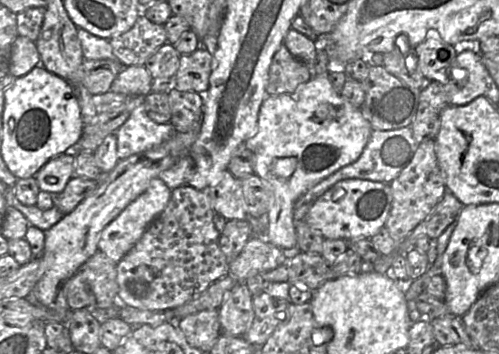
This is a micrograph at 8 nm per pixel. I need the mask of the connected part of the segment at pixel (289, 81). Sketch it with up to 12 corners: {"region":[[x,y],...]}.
{"region":[[282,44],[270,65],[267,95],[291,93],[312,70]]}

